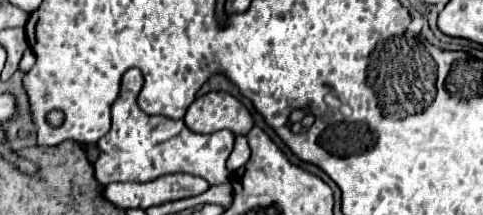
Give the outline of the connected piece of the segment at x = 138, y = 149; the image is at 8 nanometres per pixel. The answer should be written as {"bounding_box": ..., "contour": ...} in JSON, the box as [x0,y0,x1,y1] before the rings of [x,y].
{"bounding_box":[93,68,235,187],"contour":[[[131,68],[123,75],[119,97],[111,111],[113,127],[97,143],[99,157],[93,163],[95,179],[105,187],[113,181],[147,183],[167,173],[189,173],[203,177],[211,185],[229,183],[229,171],[225,163],[233,151],[235,135],[225,129],[209,135],[199,135],[187,129],[183,121],[145,115],[135,103],[135,96],[140,92],[143,83],[143,74],[137,68]]]}

